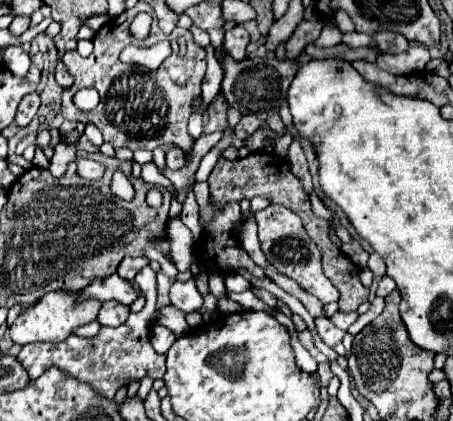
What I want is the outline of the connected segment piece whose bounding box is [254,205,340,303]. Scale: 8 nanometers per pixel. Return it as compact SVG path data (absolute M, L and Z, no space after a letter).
M270 205L262 211L258 211L254 217L256 217L256 223L258 223L260 245L262 245L264 255L268 257L268 261L280 273L294 279L306 293L318 297L322 303L338 301L338 297L340 297L338 289L330 283L330 279L326 279L326 275L322 271L322 251L318 251L316 243L312 243L312 239L304 231L302 219L282 205Z

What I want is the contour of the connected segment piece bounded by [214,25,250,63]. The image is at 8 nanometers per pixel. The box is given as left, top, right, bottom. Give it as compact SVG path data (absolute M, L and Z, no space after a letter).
M236 25L232 29L226 31L226 37L224 37L224 43L220 49L214 49L214 55L218 59L218 63L222 63L222 59L226 55L230 55L232 59L236 61L242 61L244 55L246 55L246 45L250 43L250 35L244 27Z

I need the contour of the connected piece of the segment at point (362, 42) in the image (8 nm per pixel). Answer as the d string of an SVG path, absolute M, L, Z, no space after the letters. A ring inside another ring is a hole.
M353 31L351 33L343 33L342 42L350 45L350 47L352 48L378 47L371 36L366 35L365 33L358 33L356 31Z

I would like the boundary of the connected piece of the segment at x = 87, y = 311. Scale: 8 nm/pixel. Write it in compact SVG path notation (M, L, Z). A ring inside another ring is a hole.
M50 291L44 297L40 297L36 301L36 305L32 305L28 309L22 309L18 319L10 325L10 337L18 345L28 345L28 343L36 343L36 341L58 343L58 341L70 337L74 327L94 321L98 311L100 311L100 305L102 303L96 301L96 299L78 301L76 291Z

